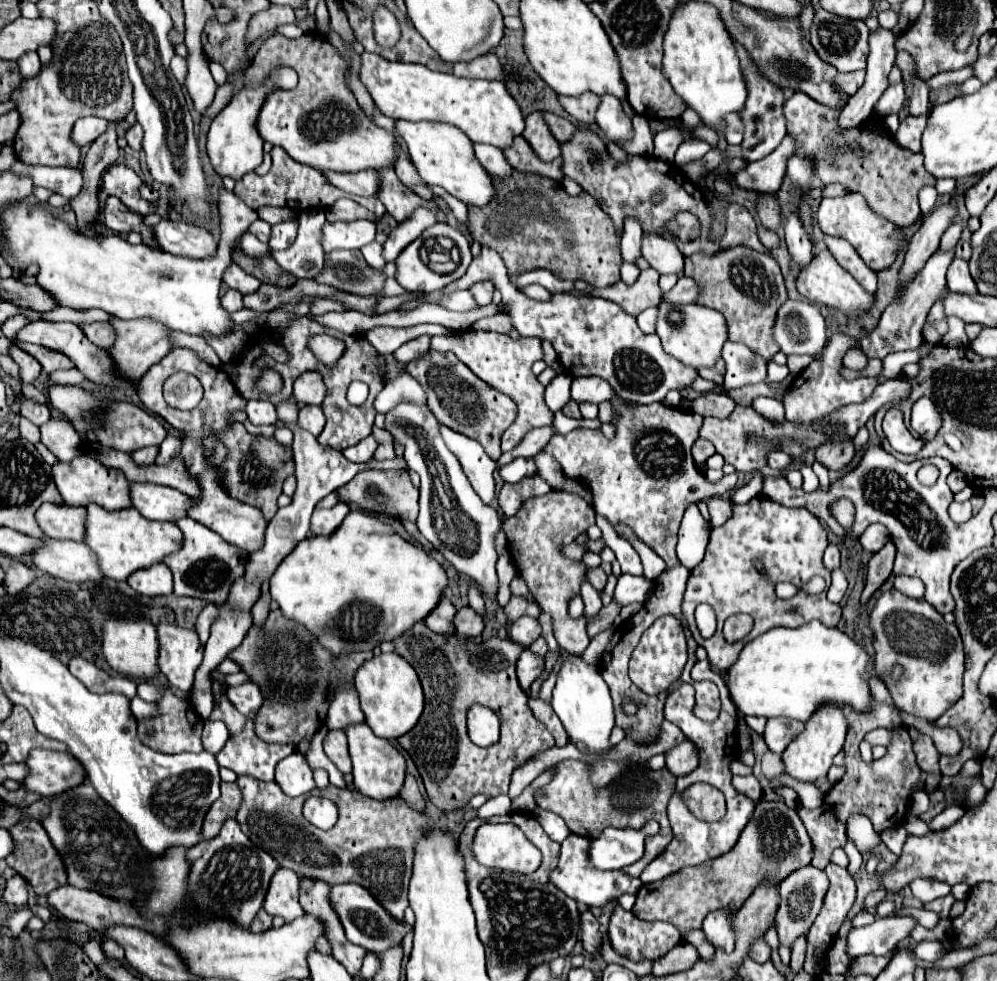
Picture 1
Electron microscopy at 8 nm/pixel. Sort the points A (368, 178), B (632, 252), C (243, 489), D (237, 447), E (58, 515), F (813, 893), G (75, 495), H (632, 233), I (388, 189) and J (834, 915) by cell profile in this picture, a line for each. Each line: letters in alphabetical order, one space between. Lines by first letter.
A
B H
C D
E
F
G
I
J

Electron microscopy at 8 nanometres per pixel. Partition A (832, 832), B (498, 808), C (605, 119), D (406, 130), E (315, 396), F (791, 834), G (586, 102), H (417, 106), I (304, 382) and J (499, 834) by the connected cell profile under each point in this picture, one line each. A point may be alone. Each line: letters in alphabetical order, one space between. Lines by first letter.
A
B
C
D
E I
F
G
H
J

